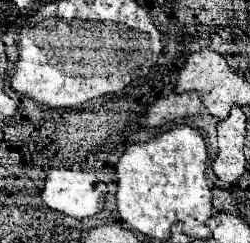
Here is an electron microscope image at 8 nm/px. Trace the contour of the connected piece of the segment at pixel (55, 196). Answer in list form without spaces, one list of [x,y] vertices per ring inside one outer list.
[[[50,169],[46,175],[46,187],[42,201],[64,215],[74,219],[92,217],[104,207],[106,185],[96,179],[94,173],[74,169]]]

